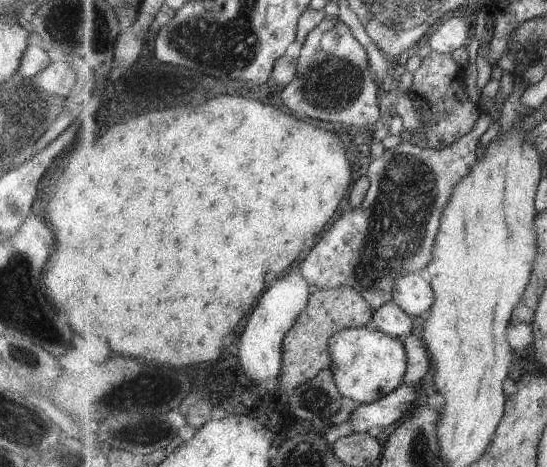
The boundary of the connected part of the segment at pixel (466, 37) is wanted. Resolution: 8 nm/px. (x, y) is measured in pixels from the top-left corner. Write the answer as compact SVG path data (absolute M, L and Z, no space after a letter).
M453 17L437 27L426 42L429 43L432 51L437 51L442 55L450 54L470 43L473 26L470 19Z

